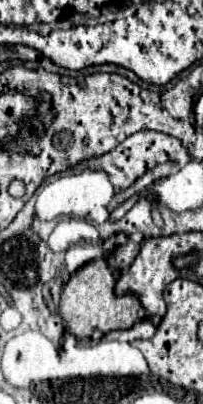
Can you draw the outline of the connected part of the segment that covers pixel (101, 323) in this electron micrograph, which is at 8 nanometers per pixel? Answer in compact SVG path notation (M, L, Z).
M105 259L93 261L81 267L77 273L73 273L67 285L63 287L61 303L59 303L59 315L65 321L65 329L77 339L81 339L81 337L89 337L95 329L101 333L109 333L115 329L129 329L137 321L141 321L145 311L139 299L135 295L117 297L113 287L115 287L115 279Z

